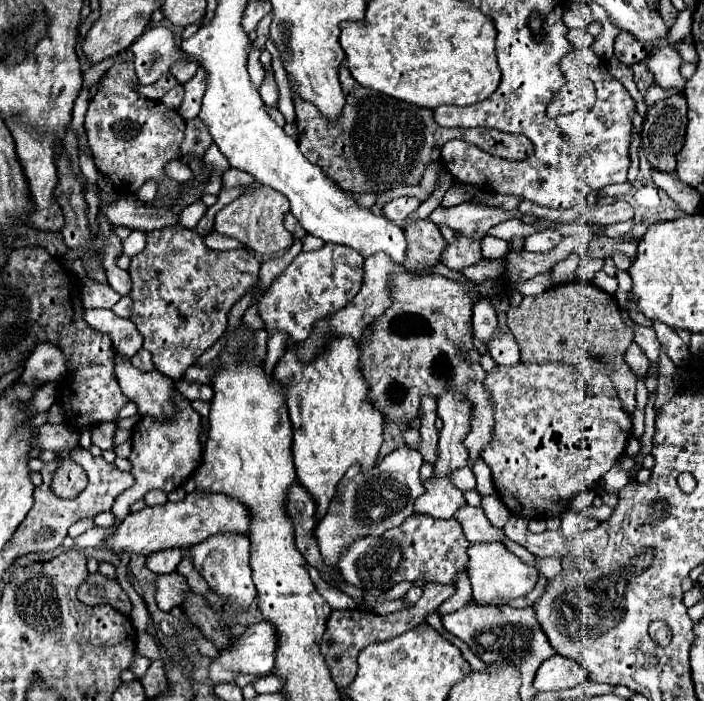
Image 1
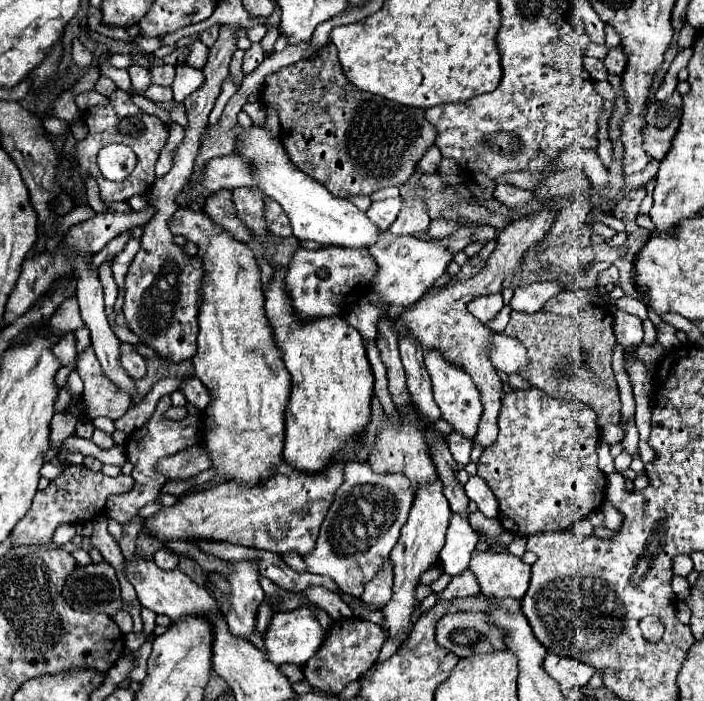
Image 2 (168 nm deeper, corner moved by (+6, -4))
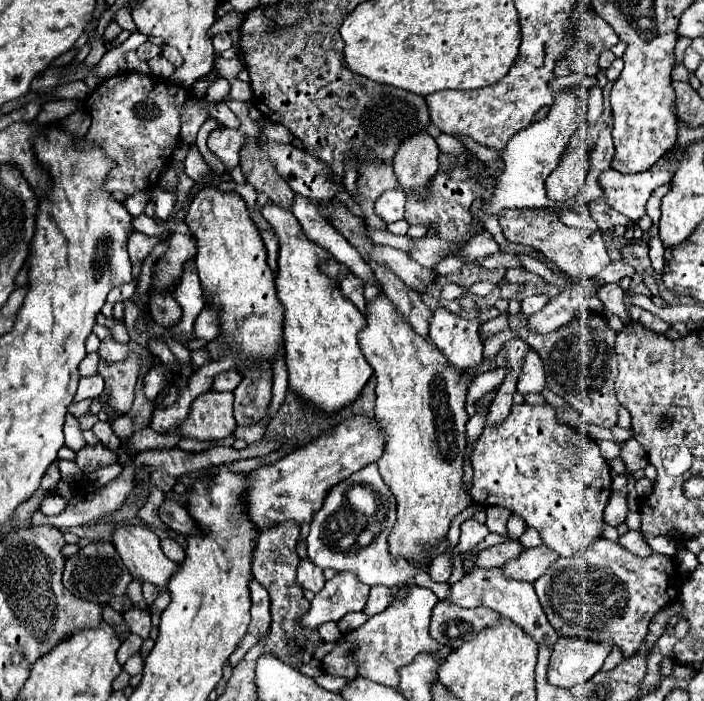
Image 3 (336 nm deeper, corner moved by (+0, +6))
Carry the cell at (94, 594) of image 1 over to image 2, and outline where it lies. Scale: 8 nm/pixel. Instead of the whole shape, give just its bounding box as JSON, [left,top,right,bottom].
[64,562,122,616]

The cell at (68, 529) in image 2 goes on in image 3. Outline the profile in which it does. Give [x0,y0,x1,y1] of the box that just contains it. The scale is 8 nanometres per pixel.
[40,490,68,516]

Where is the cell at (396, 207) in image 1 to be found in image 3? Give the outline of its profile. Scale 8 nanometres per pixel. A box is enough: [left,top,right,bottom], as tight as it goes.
[376,188,406,224]

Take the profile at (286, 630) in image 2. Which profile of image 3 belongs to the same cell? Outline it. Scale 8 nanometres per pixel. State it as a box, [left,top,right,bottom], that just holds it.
[302,572,370,628]

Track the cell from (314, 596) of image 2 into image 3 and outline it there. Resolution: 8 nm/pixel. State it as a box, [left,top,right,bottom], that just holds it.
[296,558,324,594]

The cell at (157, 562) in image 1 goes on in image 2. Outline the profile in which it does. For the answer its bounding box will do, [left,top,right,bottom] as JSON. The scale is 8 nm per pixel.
[154,548,178,570]

